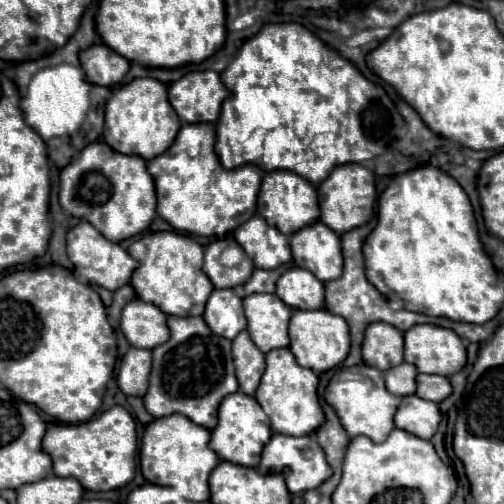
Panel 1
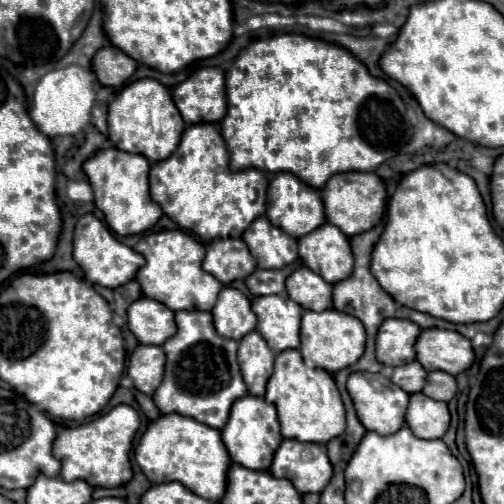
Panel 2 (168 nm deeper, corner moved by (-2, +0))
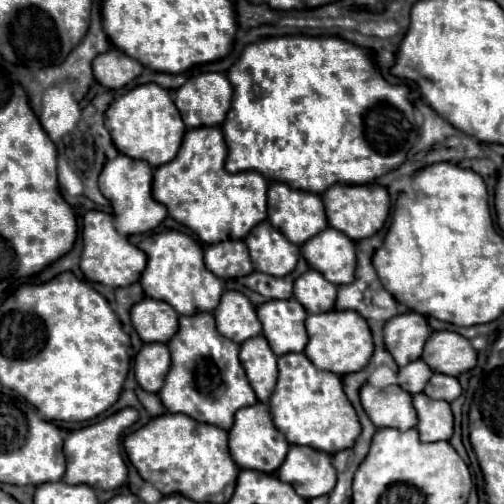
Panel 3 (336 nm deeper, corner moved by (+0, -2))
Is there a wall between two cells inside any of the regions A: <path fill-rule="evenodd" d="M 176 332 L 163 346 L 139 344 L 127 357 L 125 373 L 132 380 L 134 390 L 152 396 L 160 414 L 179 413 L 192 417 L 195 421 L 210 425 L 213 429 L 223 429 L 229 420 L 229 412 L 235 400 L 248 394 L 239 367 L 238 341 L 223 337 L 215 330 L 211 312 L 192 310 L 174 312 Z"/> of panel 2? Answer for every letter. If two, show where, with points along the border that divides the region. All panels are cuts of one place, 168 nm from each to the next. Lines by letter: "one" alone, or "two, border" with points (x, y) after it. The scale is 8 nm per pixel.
A: two, border (162, 346), (165, 357), (163, 374), (152, 395)

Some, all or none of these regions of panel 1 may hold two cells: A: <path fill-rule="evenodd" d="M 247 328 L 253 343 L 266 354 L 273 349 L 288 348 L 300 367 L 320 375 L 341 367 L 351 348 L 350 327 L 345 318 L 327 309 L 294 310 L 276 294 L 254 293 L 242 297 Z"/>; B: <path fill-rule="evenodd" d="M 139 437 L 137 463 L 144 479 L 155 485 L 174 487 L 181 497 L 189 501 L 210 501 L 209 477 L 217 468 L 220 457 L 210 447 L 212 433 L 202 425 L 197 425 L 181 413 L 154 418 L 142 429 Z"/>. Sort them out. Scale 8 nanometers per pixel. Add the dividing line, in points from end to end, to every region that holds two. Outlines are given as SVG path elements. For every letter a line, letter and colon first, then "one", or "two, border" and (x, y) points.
A: two, border (294, 310), (287, 325), (288, 348)
B: one

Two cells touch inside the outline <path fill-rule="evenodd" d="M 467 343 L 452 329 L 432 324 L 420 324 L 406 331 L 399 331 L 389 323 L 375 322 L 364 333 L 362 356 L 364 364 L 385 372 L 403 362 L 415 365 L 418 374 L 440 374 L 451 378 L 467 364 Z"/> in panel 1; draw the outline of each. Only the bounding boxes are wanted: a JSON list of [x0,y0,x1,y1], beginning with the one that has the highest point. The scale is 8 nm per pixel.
[[362,323,404,372],[404,324,467,378]]

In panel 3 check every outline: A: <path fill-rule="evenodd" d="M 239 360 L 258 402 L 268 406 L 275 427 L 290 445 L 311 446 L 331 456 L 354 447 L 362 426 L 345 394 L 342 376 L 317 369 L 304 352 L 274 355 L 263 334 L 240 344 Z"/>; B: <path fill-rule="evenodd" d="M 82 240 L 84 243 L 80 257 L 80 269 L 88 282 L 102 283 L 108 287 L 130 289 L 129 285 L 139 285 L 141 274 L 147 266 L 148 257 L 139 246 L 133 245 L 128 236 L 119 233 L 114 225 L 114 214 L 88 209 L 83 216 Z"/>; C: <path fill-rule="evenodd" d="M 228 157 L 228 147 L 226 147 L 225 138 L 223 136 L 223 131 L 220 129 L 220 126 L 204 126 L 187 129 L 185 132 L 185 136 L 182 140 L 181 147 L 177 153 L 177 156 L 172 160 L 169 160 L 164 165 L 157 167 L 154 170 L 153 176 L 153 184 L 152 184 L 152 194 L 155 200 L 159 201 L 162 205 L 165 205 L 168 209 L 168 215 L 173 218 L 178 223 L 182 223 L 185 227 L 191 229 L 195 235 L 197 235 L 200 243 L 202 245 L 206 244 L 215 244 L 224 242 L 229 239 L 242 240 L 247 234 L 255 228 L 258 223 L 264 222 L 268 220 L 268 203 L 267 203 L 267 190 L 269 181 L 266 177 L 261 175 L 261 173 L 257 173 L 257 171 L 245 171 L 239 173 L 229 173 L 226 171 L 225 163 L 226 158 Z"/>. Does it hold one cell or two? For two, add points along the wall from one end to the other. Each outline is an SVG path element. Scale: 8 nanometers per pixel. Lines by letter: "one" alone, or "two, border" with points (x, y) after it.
A: two, border (278, 356), (276, 360), (277, 380), (267, 404)
B: one
C: one

